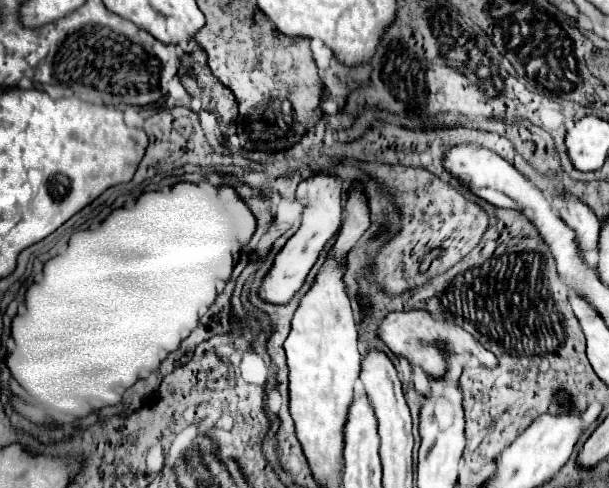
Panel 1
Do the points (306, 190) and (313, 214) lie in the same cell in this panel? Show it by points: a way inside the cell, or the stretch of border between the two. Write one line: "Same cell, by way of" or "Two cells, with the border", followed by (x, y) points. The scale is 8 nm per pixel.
Same cell, by way of (312, 200)

